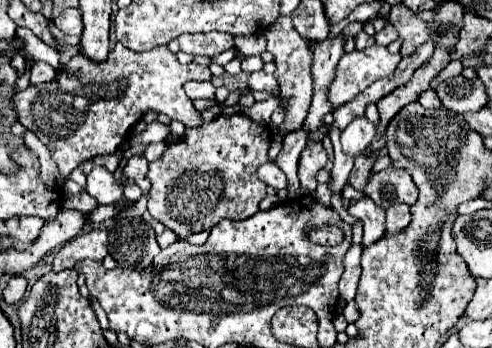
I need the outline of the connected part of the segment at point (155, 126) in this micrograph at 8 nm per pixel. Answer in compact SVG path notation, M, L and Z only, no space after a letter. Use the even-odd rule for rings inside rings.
M158 121L150 123L148 129L140 135L134 136L134 142L132 144L151 144L155 142L164 141L166 137L170 135L170 125L162 125Z

